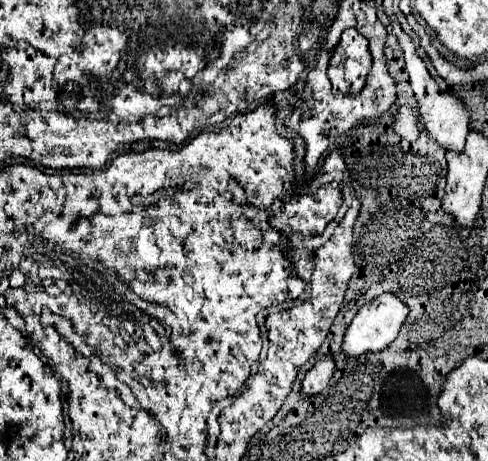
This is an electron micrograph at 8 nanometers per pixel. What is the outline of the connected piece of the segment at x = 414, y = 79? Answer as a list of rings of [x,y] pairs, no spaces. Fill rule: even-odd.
[[[414,54],[406,56],[406,72],[410,76],[410,84],[412,84],[416,102],[418,102],[420,120],[422,120],[426,134],[430,138],[434,138],[444,150],[452,150],[452,152],[460,154],[460,150],[464,150],[464,140],[468,134],[468,112],[464,110],[464,104],[458,98],[438,90],[436,82],[432,80],[432,76],[428,74],[426,66],[422,64],[422,60],[418,56],[414,56]]]

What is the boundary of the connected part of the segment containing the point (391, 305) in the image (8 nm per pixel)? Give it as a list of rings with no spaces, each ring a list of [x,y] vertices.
[[[382,294],[368,302],[346,328],[344,358],[360,358],[362,348],[386,348],[396,338],[406,316],[408,308],[394,294]]]

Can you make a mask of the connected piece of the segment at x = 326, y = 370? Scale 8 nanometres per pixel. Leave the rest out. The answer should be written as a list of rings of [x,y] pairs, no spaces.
[[[322,358],[322,360],[318,360],[318,362],[306,372],[306,376],[304,376],[304,380],[302,380],[300,396],[306,400],[306,398],[312,398],[312,396],[320,394],[320,392],[328,386],[332,374],[334,374],[334,362],[332,362],[332,358]]]

